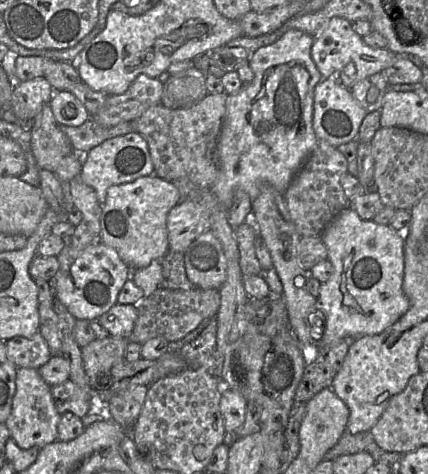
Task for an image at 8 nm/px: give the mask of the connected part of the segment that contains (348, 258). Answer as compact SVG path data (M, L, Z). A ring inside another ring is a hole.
M350 206L321 235L334 267L330 279L321 283L316 307L325 317L325 331L317 351L328 351L343 338L377 335L397 322L410 307L402 285L404 239L389 225L364 220Z

